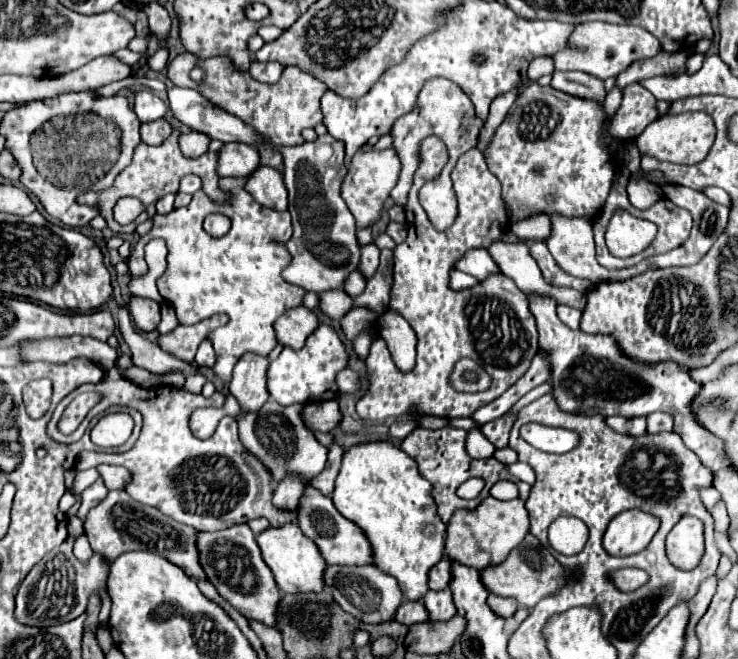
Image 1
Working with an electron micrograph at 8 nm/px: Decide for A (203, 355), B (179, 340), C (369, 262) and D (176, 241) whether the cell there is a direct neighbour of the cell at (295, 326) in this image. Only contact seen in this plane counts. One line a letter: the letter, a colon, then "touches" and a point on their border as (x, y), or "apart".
A: apart
B: apart
C: apart
D: touches (278, 317)

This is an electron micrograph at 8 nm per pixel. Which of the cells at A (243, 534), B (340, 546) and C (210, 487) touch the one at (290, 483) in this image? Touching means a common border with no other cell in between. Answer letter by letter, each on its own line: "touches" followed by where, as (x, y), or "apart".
A: apart
B: touches (301, 496)
C: touches (276, 505)

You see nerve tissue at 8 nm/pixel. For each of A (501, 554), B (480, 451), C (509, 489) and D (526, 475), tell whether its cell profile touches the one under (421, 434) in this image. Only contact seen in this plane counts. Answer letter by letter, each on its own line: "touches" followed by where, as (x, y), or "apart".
A: touches (466, 508)
B: touches (470, 454)
C: touches (505, 480)
D: touches (517, 477)

